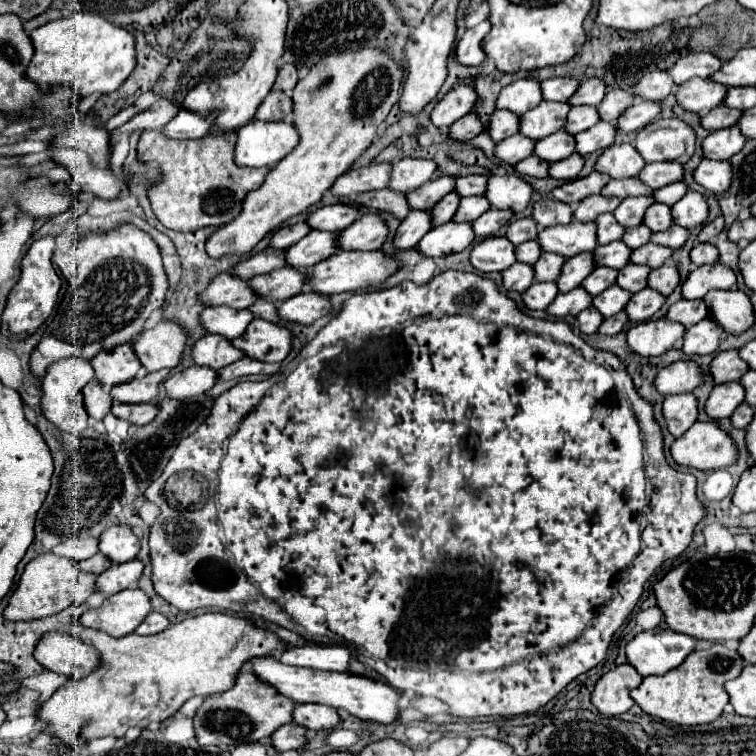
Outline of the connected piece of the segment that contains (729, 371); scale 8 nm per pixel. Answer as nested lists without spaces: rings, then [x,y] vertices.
[[[738,350],[720,352],[720,354],[716,354],[716,358],[710,364],[710,374],[716,384],[740,380],[746,370],[750,370],[750,368],[746,366],[746,362],[742,362]]]

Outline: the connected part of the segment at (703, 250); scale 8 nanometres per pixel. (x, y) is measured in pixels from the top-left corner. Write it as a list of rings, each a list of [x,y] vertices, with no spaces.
[[[696,242],[692,252],[690,252],[690,258],[696,266],[702,266],[702,264],[714,264],[718,262],[718,248],[714,244],[700,244]]]

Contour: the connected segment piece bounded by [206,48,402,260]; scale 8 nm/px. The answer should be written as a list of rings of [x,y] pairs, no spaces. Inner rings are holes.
[[[364,48],[358,52],[332,54],[314,64],[292,94],[294,128],[298,130],[300,144],[268,172],[258,190],[246,194],[242,214],[210,234],[206,252],[216,260],[228,254],[248,254],[268,232],[320,202],[336,178],[372,144],[378,126],[400,98],[400,84],[402,70],[380,50]]]

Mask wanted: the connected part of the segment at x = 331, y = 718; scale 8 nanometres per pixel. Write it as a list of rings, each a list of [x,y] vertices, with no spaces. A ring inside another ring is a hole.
[[[296,704],[294,722],[300,726],[306,726],[310,730],[330,730],[338,726],[340,718],[336,710],[330,710],[330,706],[306,706],[306,704]]]

